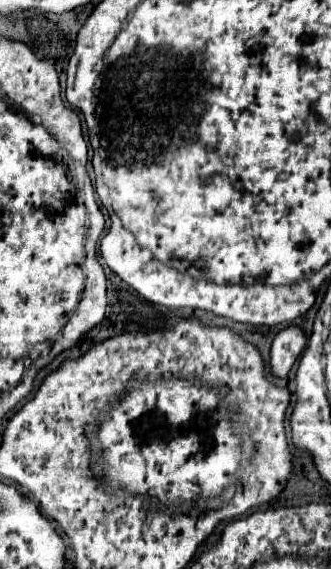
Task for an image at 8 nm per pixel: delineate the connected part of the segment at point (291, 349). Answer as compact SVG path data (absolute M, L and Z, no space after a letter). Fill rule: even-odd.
M287 326L283 328L271 346L271 370L275 376L283 378L295 364L295 360L301 356L301 352L307 346L307 338L303 328L299 326Z

